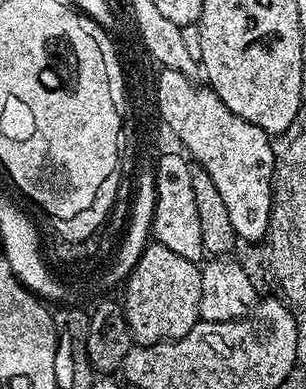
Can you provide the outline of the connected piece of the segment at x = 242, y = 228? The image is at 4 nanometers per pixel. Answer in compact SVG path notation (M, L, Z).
M177 70L176 76L171 80L160 80L160 105L165 105L164 115L171 123L170 129L181 143L184 141L183 149L204 166L210 179L214 180L214 185L226 204L227 215L230 216L237 239L248 244L261 241L262 236L268 233L268 221L272 215L272 171L276 164L273 139L261 126L255 126L253 122L247 122L245 118L232 112L213 92L211 86L199 86L195 77L185 76L181 70Z

